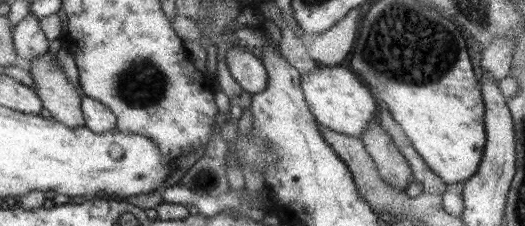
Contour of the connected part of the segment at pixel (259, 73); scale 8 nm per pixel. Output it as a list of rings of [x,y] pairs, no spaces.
[[[226,49],[226,67],[234,82],[250,95],[266,87],[266,70],[260,59],[246,50]]]

